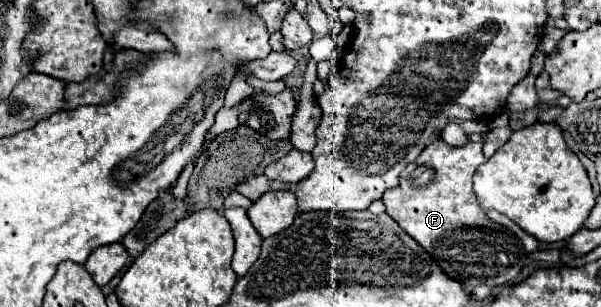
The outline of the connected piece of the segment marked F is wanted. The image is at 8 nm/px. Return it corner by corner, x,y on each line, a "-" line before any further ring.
436,140
432,142
426,150
422,150
422,154
410,162
404,172
400,174
400,184
394,190
386,190
382,200
386,204
386,212
418,242
426,248
426,252
442,266
442,270
460,280
460,282
468,282
468,280
480,280
482,284
488,286
498,286
498,284
506,284
512,282
522,266
524,266
524,258
526,258
526,250
522,246
522,242
504,226
492,222
486,212
478,206
474,188
472,188
472,176
476,172
476,168
484,162
484,154
482,154
482,144
480,142
468,142
464,146
448,146
444,140

